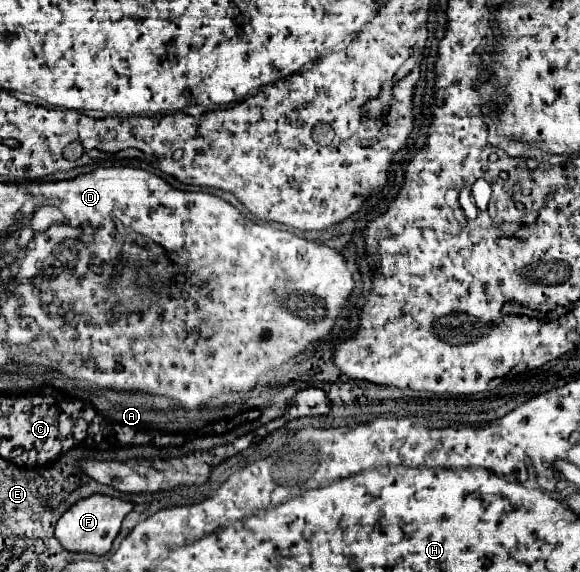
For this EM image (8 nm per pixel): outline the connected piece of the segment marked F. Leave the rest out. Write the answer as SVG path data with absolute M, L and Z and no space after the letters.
M103 494L83 498L77 504L73 504L59 518L57 528L55 528L55 538L69 552L87 552L87 554L95 554L95 556L105 556L111 550L113 540L121 530L123 518L131 510L133 510L133 504L119 500L119 498L111 498L111 496L103 496Z

